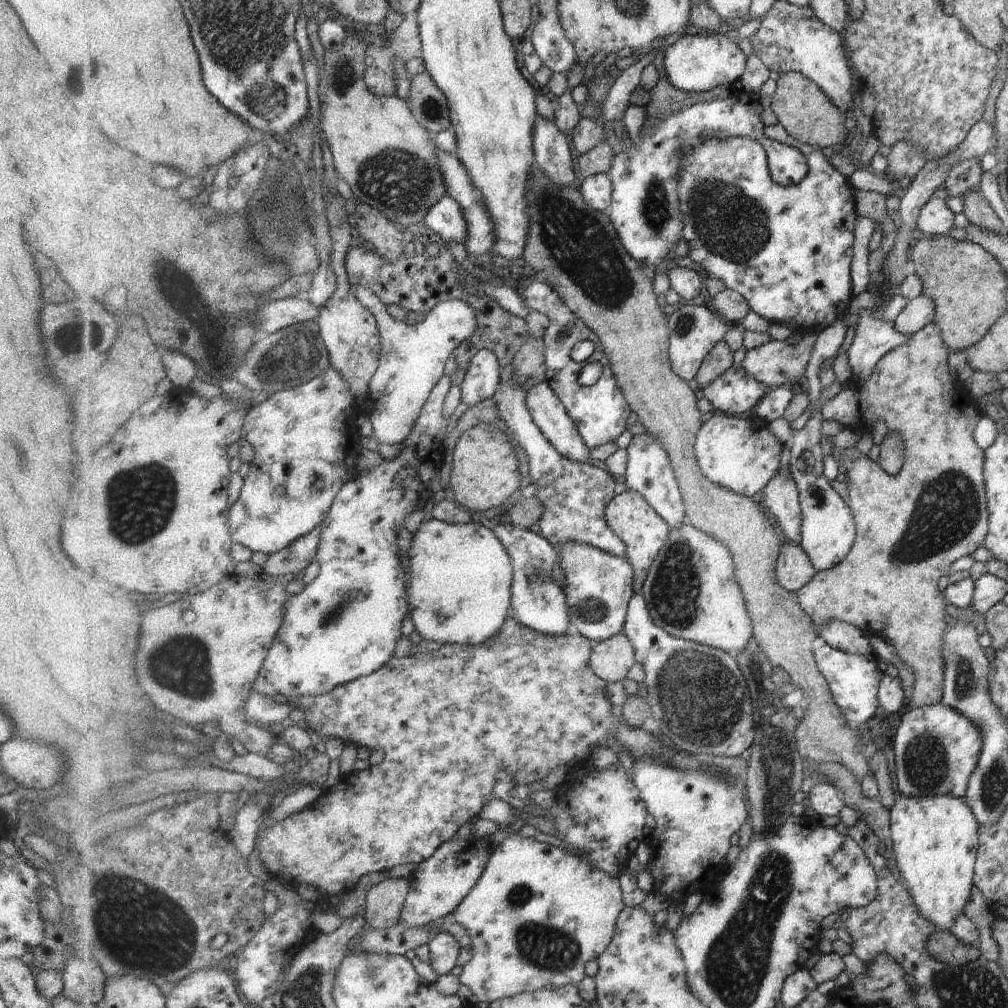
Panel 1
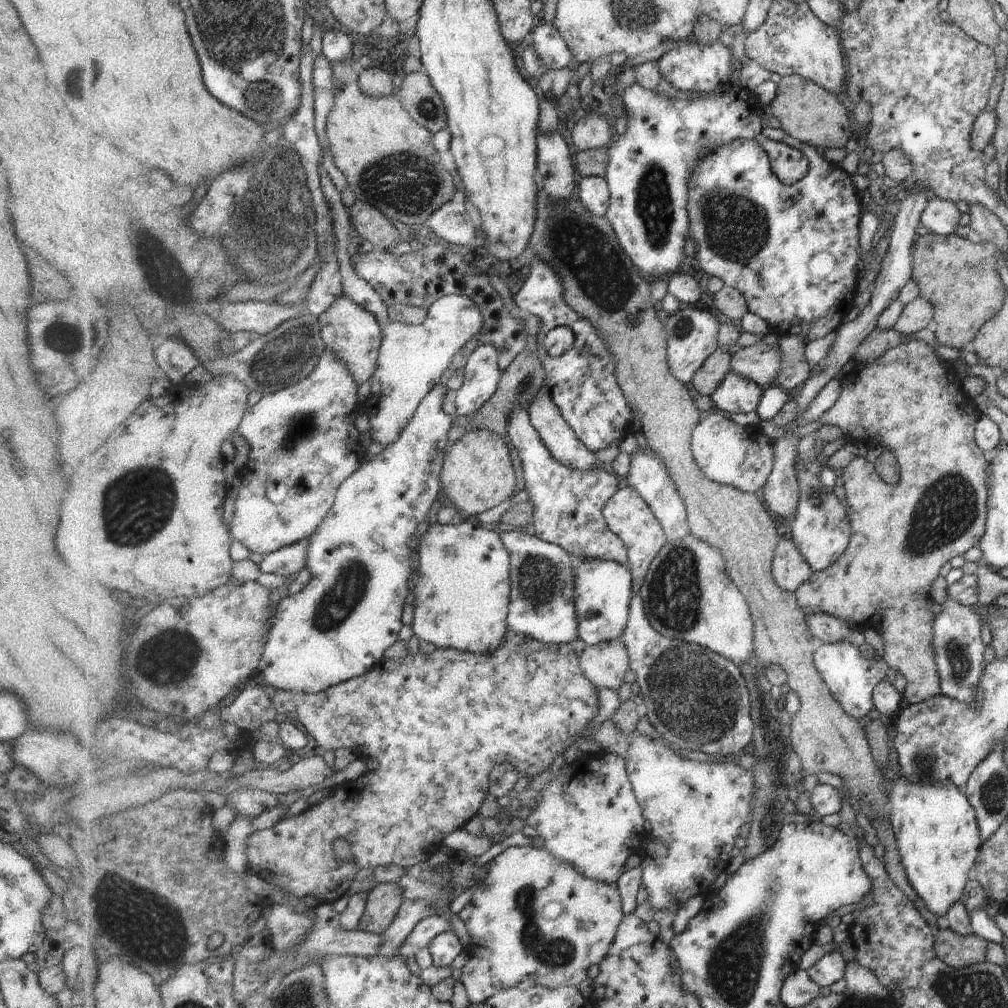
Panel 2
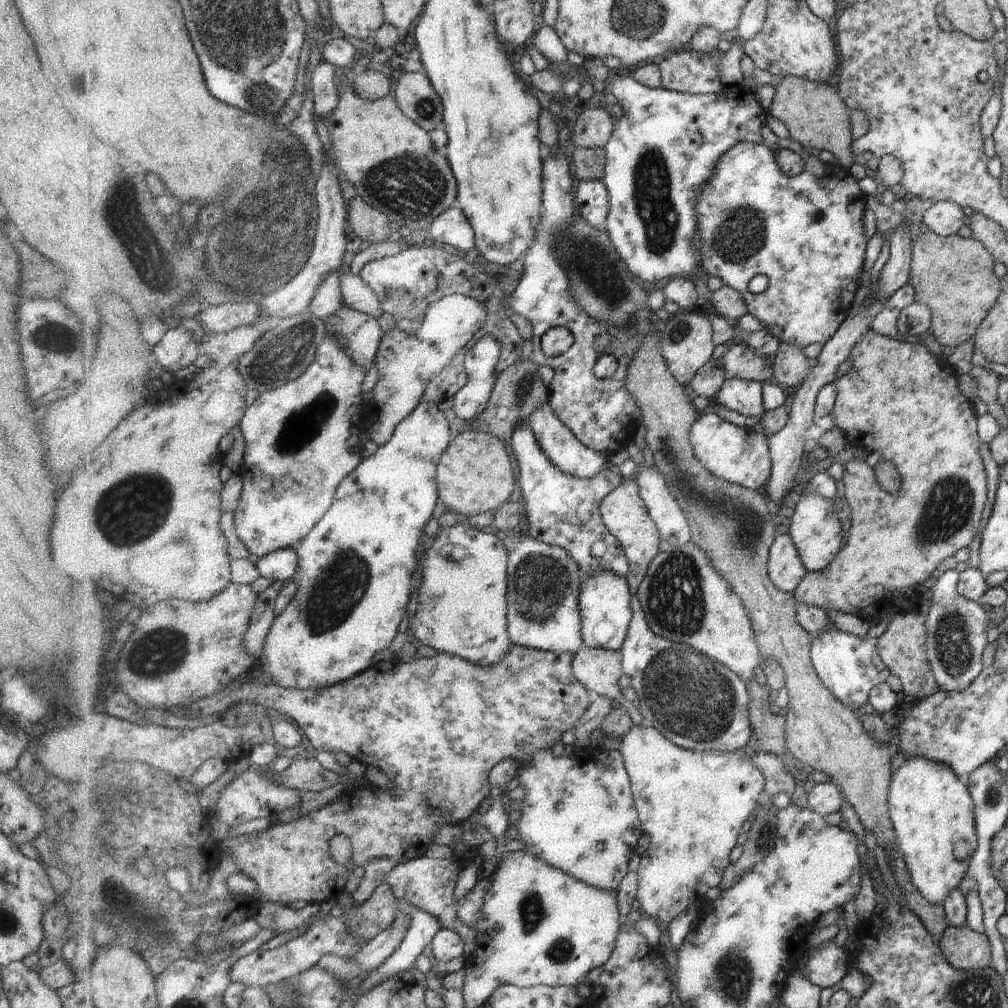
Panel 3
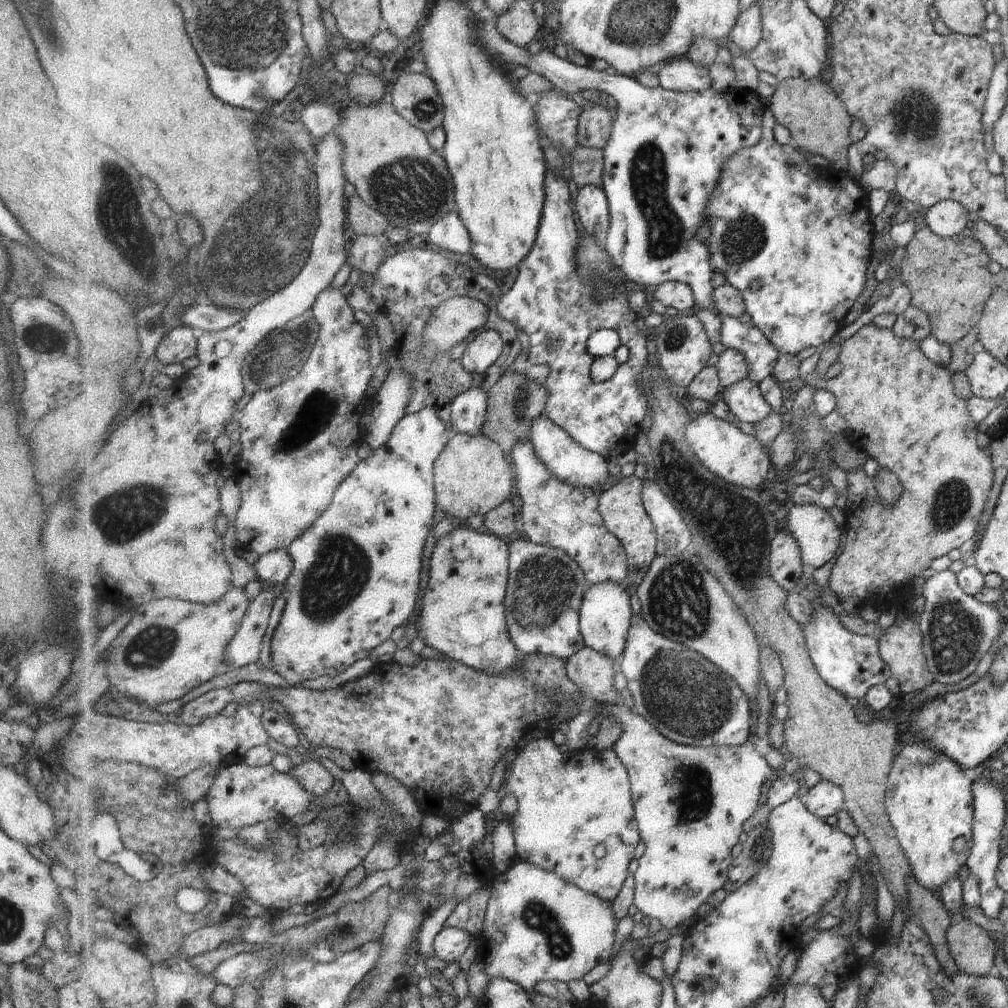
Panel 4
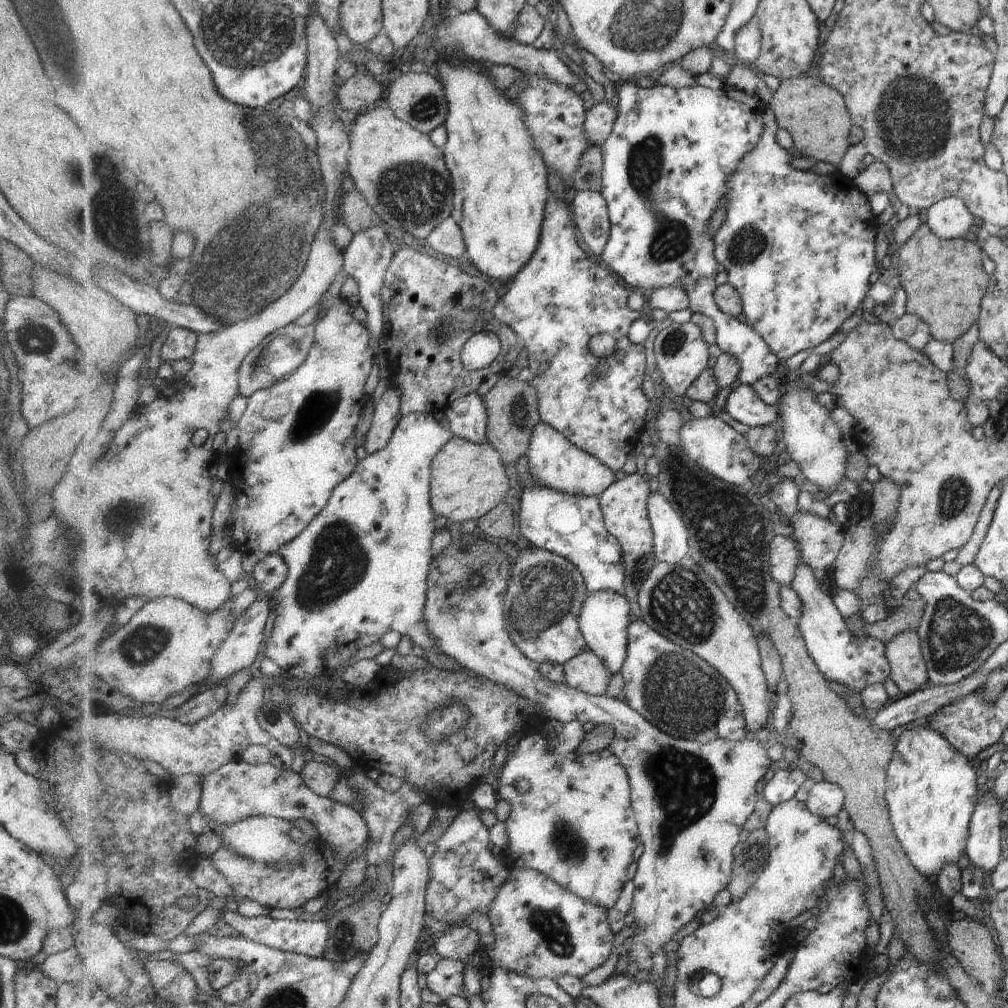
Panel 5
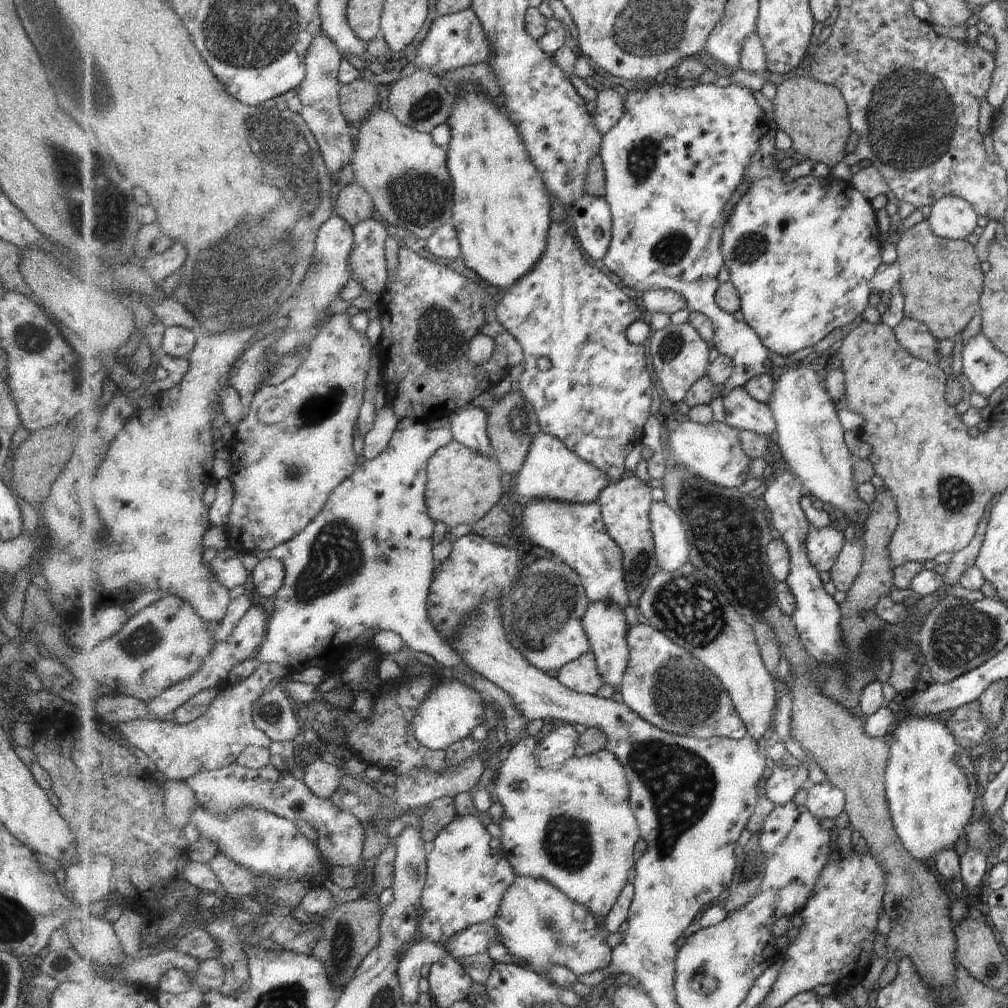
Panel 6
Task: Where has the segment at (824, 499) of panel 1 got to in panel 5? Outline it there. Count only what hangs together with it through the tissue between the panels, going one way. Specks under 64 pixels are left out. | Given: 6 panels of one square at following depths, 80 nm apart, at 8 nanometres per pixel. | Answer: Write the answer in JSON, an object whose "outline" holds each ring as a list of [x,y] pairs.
{"outline":[[[801,511],[791,527],[802,560],[815,570],[830,572],[844,546],[843,524]]]}

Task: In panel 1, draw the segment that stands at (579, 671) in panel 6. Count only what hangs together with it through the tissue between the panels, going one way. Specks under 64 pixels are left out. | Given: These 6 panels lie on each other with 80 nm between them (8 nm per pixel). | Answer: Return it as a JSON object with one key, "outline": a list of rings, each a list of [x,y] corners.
{"outline":[[[624,633],[593,644],[589,666],[607,684],[623,682],[635,666],[633,642]]]}

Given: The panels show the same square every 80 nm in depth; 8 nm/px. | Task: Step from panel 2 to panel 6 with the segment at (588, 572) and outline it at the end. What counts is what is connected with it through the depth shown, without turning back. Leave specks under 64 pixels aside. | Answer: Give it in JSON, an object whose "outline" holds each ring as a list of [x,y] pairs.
{"outline":[[[613,601],[591,602],[587,612],[582,618],[586,635],[590,640],[591,650],[596,656],[599,672],[616,691],[619,691],[624,682],[625,671],[630,666],[630,648],[628,632],[632,625],[630,610],[624,609],[620,604]]]}

